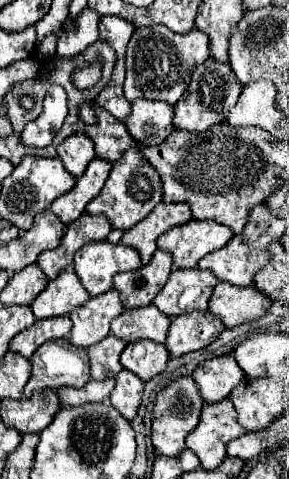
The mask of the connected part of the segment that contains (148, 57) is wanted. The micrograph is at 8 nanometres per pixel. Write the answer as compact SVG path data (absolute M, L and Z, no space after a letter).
M149 25L135 29L129 45L127 45L127 79L125 79L125 97L129 101L137 99L159 99L175 105L179 97L187 91L191 83L191 73L197 65L209 59L209 37L191 29L189 33L173 33L163 25Z

